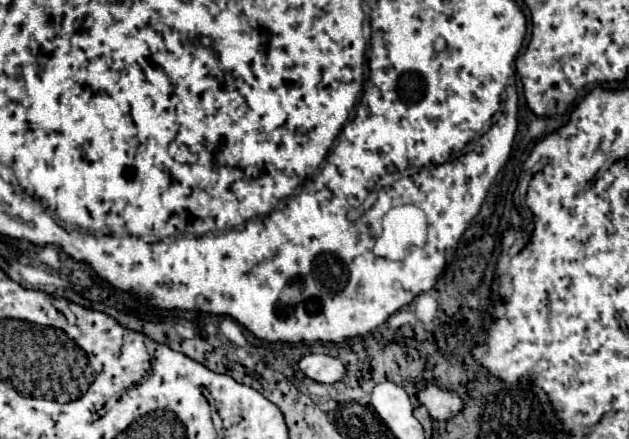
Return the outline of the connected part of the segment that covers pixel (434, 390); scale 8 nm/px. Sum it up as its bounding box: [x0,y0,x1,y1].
[417,382,463,420]

